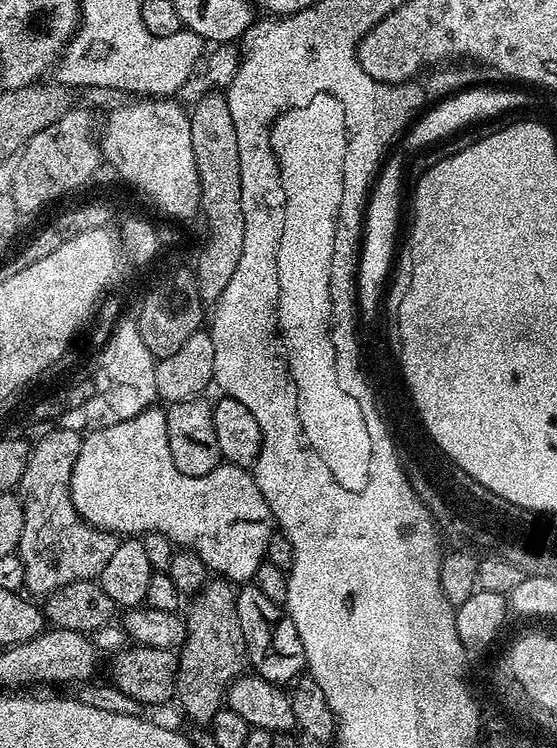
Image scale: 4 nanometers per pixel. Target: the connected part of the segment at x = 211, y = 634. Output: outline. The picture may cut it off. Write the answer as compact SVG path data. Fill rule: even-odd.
M223 578L209 579L208 583L191 597L192 609L186 612L188 636L178 649L180 671L177 674L176 693L184 712L196 724L211 725L220 708L225 707L228 688L248 664L246 634L238 622L237 589Z

